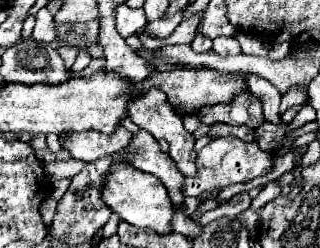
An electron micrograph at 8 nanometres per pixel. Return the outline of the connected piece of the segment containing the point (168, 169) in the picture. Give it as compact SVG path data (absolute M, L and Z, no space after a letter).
M139 130L137 134L133 134L133 140L129 142L129 148L125 148L121 154L125 154L125 152L127 152L129 164L133 164L141 172L149 172L149 174L157 176L165 184L173 204L183 202L183 198L185 198L181 194L183 176L175 168L173 160L159 150L159 142L149 132Z

